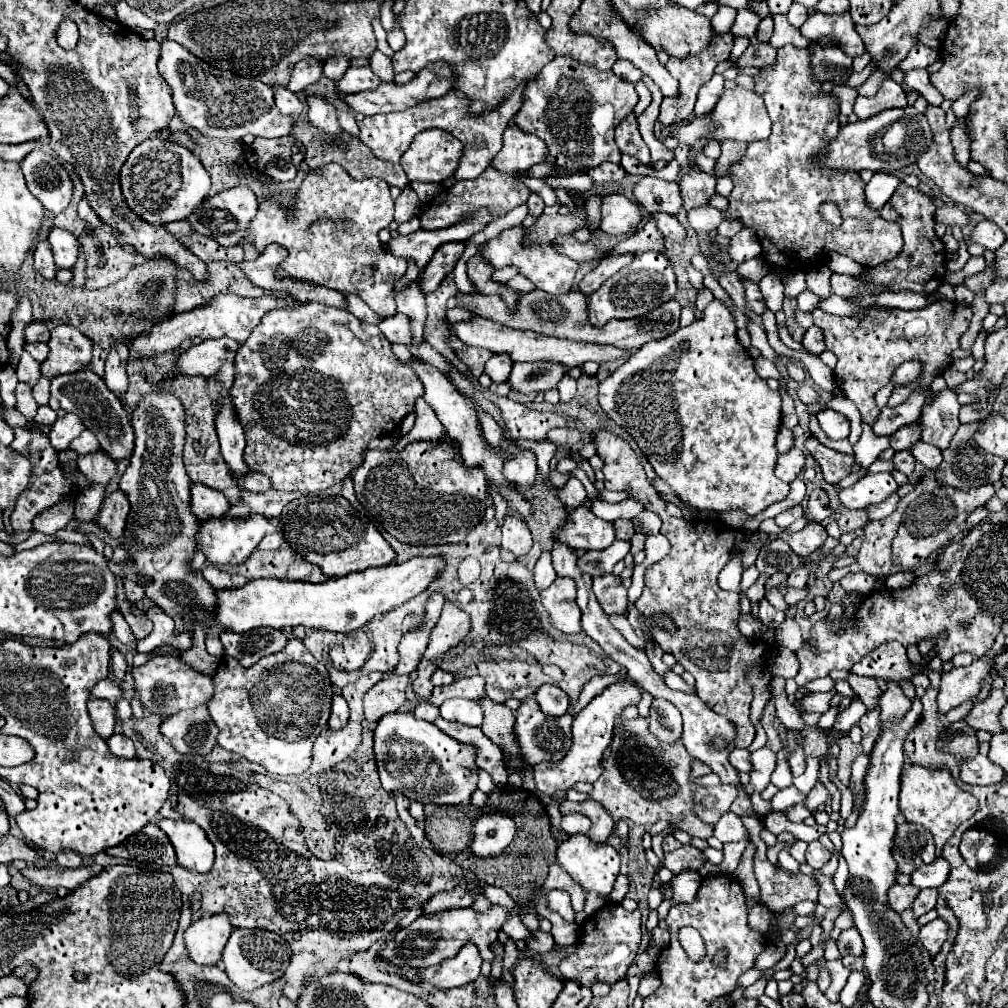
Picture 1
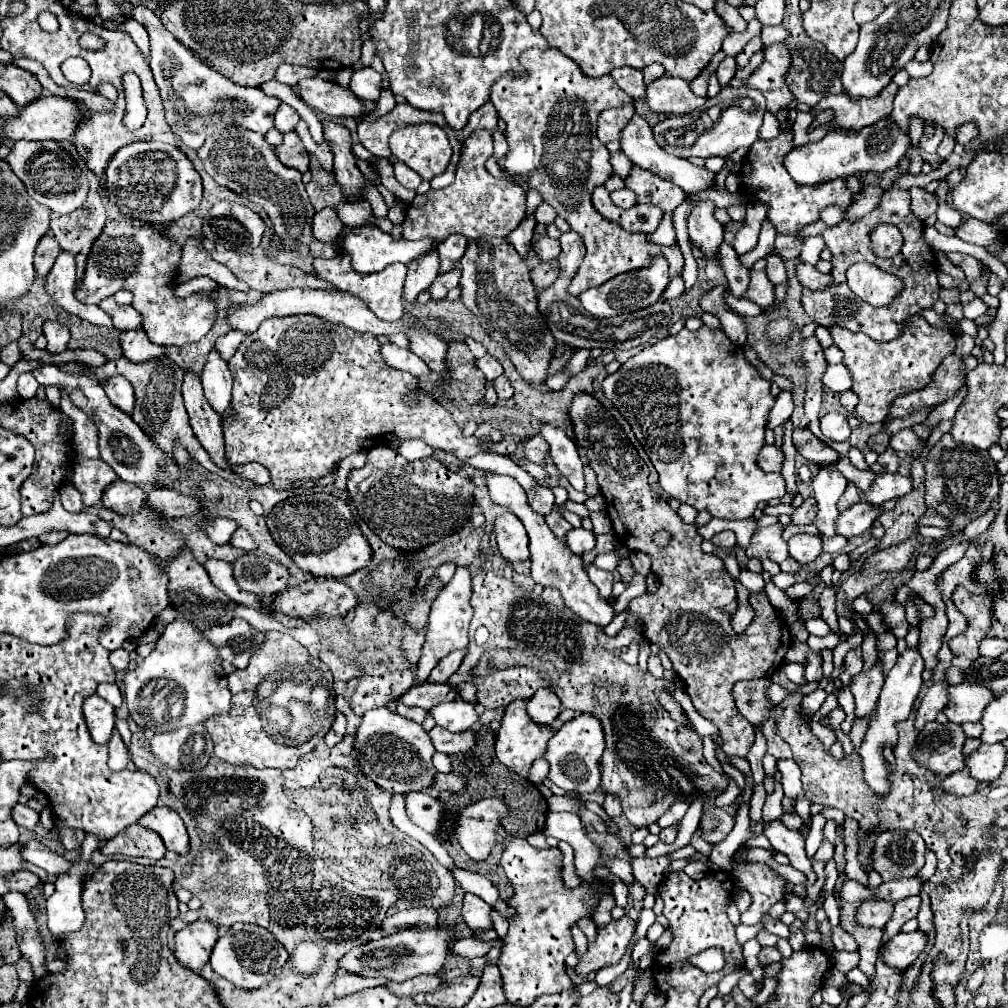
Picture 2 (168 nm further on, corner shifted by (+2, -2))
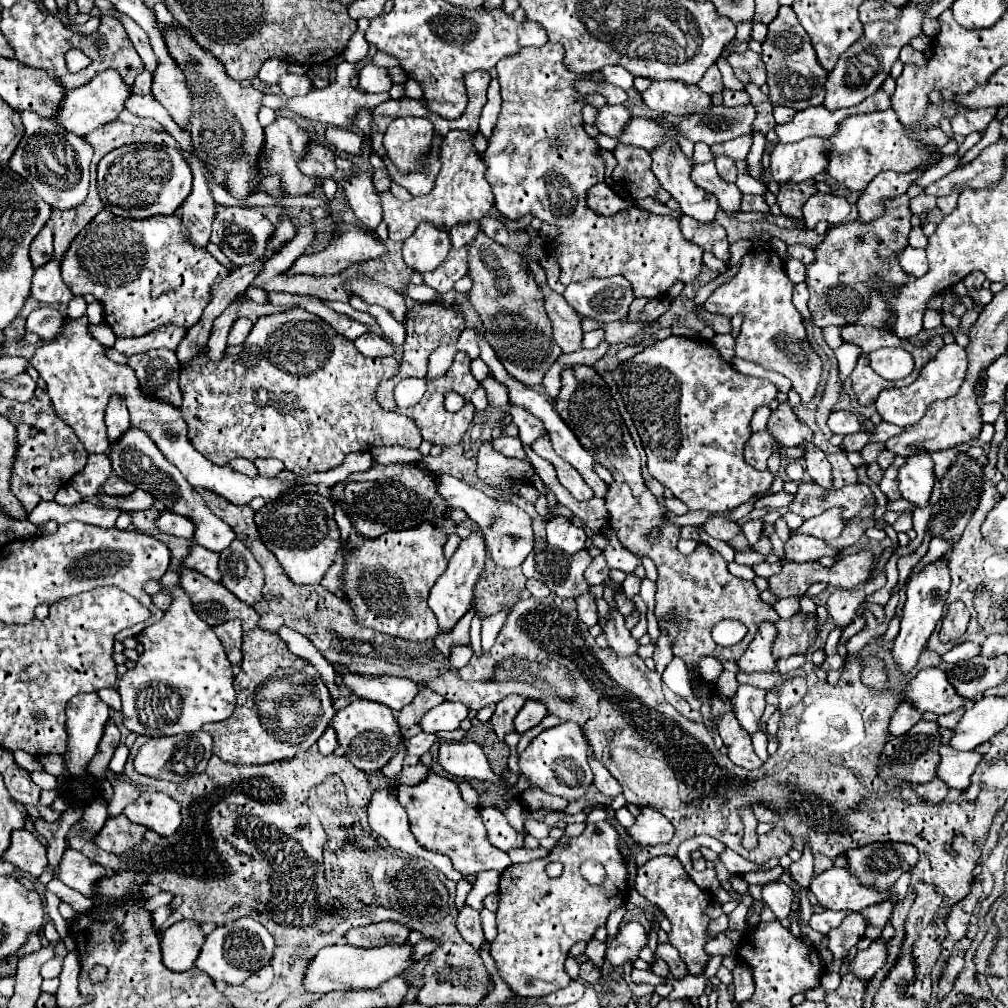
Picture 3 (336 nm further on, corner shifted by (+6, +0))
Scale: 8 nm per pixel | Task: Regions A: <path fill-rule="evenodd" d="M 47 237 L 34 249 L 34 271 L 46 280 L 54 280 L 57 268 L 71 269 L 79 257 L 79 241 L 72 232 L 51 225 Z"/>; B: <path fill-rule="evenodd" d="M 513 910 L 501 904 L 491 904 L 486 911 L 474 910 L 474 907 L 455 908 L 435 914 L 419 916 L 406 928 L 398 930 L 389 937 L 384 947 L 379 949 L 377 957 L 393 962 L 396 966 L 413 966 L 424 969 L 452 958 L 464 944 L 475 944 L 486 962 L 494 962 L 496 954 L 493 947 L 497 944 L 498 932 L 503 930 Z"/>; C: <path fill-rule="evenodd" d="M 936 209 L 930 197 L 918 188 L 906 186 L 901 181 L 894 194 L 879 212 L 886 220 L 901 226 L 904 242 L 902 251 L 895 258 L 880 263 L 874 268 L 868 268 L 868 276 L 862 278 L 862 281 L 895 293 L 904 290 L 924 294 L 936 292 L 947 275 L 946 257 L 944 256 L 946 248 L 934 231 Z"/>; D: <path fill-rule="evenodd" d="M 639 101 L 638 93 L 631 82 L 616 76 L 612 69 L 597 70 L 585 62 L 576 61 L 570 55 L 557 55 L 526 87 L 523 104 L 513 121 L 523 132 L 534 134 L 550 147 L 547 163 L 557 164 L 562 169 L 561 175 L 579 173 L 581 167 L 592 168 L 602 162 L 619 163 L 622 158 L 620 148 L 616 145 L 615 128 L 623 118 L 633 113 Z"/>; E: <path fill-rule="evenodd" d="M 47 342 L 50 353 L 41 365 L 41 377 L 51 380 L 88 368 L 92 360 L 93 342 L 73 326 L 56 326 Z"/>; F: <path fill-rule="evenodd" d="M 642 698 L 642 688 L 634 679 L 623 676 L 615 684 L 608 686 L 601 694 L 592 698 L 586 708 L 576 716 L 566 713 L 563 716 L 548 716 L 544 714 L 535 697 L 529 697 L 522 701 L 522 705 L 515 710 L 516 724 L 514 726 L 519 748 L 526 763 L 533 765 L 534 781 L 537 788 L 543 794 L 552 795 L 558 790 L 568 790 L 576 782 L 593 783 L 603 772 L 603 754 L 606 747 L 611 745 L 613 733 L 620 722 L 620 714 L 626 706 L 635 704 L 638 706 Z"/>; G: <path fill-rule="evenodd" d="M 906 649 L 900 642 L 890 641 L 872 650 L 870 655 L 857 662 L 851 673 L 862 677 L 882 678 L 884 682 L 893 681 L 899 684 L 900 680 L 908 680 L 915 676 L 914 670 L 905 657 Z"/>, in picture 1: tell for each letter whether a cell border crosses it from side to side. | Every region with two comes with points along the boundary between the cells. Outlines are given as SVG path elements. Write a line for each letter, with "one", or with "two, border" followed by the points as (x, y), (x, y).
A: two, border (45, 240), (49, 243), (53, 261), (57, 267)
B: one
C: one
D: one
E: one
F: two, border (575, 716), (571, 726), (571, 746), (561, 760), (533, 765)
G: one

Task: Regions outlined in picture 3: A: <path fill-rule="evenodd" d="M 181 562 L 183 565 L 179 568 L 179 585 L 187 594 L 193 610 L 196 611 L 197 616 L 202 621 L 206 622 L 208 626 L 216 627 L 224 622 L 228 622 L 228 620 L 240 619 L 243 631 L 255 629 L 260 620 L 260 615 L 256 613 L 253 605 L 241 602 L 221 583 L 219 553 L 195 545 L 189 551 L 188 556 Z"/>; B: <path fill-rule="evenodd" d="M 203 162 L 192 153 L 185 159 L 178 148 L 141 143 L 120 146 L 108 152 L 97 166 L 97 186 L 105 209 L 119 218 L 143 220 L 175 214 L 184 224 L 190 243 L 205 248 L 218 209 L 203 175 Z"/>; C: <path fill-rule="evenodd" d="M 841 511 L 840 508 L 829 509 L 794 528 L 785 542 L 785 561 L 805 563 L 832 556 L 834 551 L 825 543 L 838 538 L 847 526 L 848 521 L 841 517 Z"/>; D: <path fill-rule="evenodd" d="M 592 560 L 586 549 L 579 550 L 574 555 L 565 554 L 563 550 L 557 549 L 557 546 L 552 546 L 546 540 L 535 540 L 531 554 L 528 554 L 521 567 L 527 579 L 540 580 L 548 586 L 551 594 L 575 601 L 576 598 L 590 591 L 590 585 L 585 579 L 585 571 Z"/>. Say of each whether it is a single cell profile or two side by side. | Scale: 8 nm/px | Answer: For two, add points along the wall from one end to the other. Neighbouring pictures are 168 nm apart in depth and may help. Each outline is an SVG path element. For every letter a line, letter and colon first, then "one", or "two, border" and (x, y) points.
A: two, border (183, 566), (195, 569), (212, 581), (220, 583)
B: two, border (188, 159), (192, 175), (190, 193), (176, 208), (175, 213)
C: two, border (792, 533), (812, 535), (825, 542)
D: one

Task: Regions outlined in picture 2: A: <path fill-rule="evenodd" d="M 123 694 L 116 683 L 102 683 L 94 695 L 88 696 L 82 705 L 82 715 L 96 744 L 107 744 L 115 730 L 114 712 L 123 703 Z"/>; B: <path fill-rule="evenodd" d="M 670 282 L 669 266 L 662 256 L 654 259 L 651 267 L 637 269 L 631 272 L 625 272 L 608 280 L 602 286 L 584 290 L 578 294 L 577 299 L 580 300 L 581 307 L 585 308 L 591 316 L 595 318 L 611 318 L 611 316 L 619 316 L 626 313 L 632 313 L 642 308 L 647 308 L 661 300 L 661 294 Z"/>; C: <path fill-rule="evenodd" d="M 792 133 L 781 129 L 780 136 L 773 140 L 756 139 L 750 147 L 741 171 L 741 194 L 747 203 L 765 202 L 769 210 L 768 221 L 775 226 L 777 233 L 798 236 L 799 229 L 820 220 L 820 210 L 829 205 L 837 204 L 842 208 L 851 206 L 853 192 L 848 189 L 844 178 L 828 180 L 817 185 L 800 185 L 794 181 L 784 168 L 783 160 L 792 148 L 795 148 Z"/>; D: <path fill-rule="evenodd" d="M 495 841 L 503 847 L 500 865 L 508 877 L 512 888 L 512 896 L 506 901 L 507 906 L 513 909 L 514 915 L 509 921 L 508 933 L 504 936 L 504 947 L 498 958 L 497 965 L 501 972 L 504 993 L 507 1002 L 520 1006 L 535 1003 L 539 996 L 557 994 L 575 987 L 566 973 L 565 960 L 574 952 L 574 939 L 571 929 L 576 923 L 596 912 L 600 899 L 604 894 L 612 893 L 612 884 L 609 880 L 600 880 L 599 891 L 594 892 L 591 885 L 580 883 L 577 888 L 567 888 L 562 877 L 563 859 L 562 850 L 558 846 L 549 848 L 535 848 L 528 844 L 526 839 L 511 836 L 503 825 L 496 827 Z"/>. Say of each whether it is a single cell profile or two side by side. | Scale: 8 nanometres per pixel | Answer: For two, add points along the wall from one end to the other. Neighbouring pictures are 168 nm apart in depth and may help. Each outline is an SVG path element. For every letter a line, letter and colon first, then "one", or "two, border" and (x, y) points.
A: two, border (95, 693), (103, 697), (114, 709)
B: one
C: one
D: one

